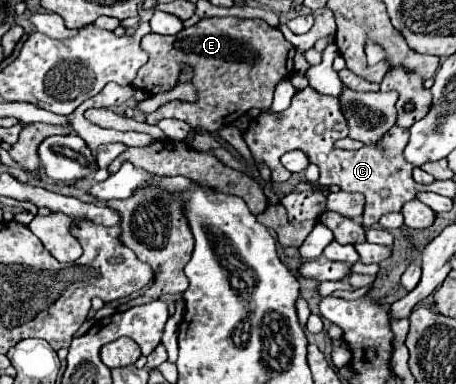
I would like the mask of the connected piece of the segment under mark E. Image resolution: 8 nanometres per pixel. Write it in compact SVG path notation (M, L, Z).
M204 18L192 28L184 28L182 32L174 36L158 36L154 32L146 34L140 42L142 50L148 54L148 62L138 70L132 86L154 96L168 92L180 84L180 72L184 66L192 68L192 86L196 88L196 102L184 102L184 100L172 100L154 110L146 116L148 124L156 124L162 118L176 118L182 122L188 122L192 132L186 138L192 142L194 134L200 132L216 132L220 126L236 122L240 116L244 116L248 110L264 110L272 104L274 86L278 80L292 76L292 58L294 58L294 46L284 40L282 32L278 28L268 26L264 20L238 20L238 18Z

